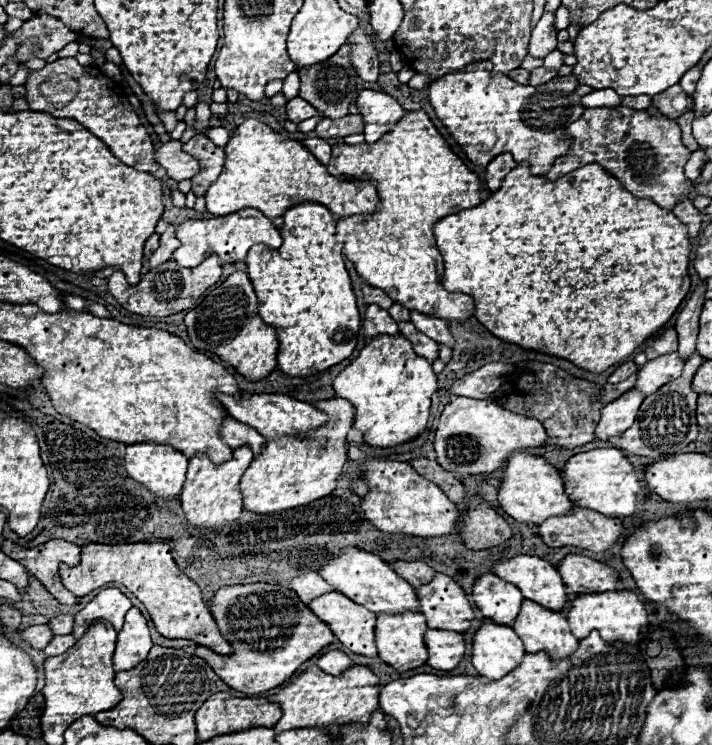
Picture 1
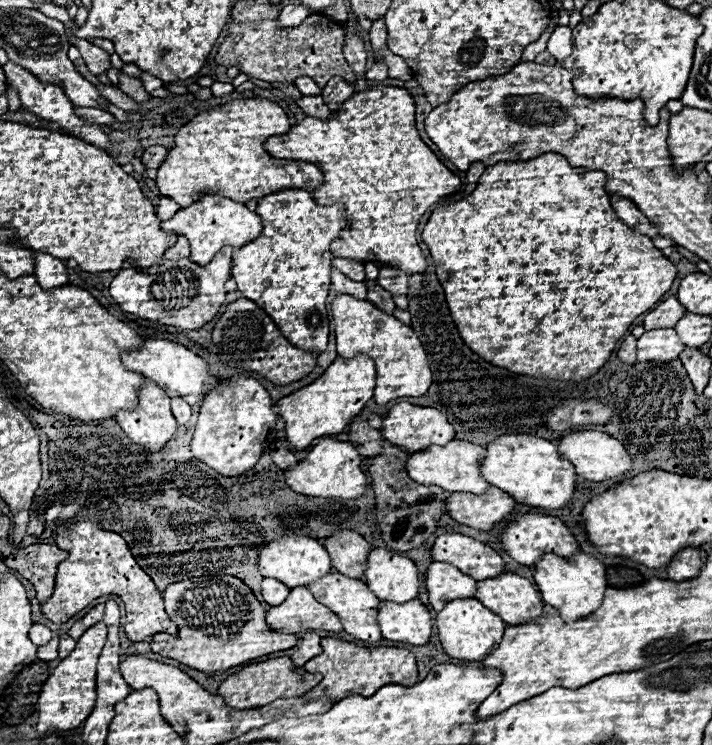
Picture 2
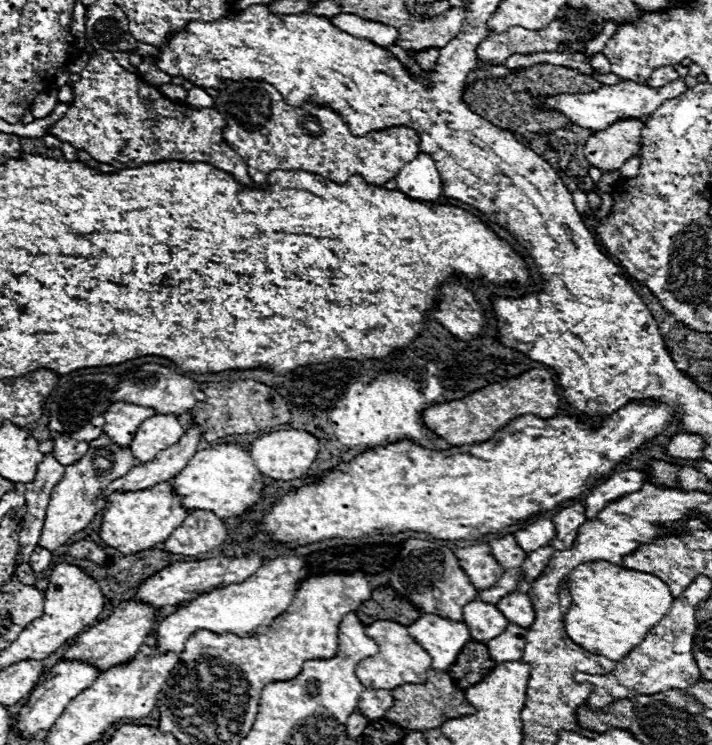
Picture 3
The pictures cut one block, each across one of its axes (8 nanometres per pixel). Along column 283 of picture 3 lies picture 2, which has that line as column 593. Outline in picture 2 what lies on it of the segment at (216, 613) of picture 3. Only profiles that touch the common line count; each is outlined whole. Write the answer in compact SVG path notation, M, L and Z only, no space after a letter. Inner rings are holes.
M584 552L570 556L570 560L562 560L560 556L542 556L534 568L534 582L538 584L544 602L552 606L566 622L582 620L600 608L606 592L606 568L594 556Z

